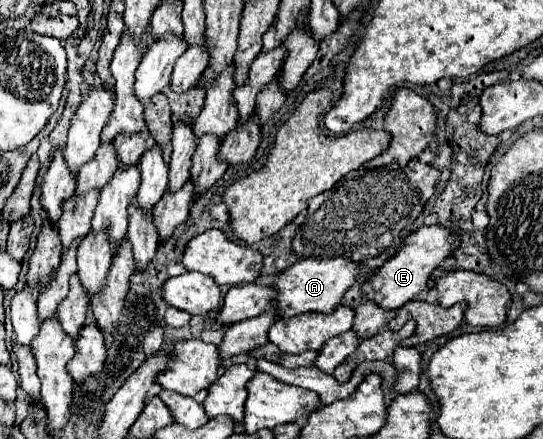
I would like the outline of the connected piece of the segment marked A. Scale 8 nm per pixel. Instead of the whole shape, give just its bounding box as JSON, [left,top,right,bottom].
[274,257,362,317]

